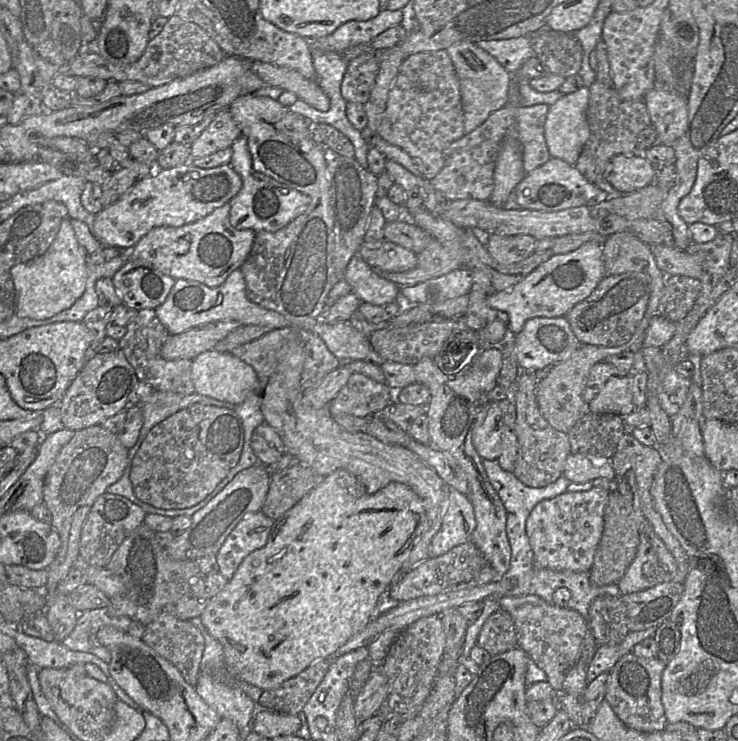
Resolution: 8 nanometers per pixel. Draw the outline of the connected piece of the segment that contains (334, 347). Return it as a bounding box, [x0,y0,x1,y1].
[306,319,386,364]

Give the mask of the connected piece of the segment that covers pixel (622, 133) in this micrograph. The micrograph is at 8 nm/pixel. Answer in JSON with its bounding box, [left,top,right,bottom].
[575,80,651,181]

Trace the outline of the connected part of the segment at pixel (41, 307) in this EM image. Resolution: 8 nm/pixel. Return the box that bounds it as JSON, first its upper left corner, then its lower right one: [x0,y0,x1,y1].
[10,219,87,320]

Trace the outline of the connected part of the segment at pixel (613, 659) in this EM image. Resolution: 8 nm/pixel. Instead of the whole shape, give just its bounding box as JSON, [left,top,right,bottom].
[587,627,657,683]

